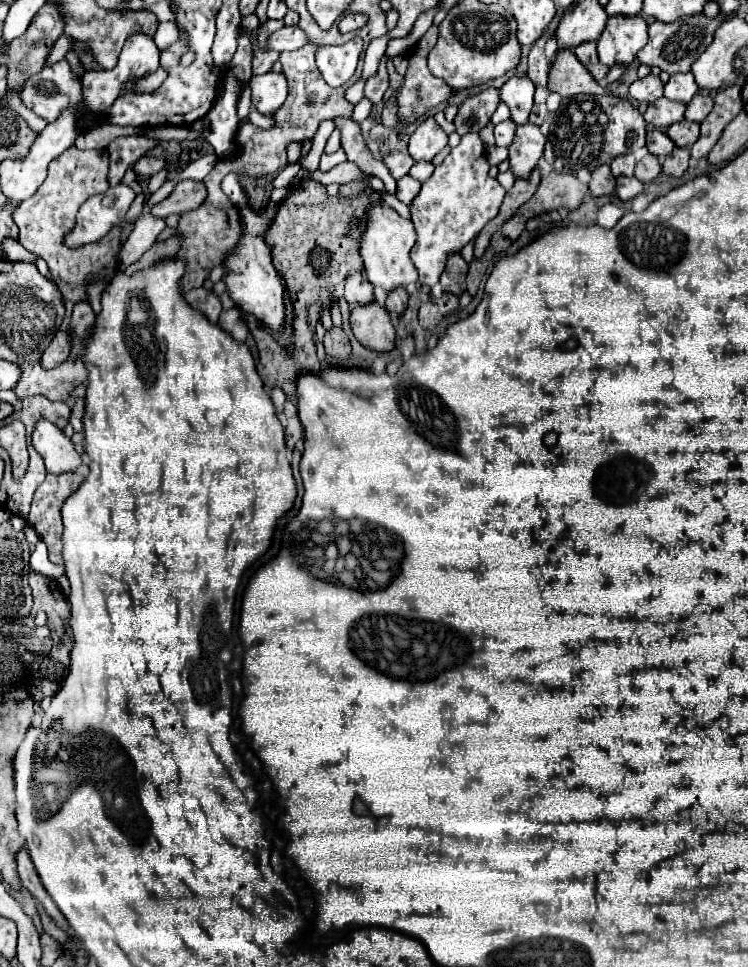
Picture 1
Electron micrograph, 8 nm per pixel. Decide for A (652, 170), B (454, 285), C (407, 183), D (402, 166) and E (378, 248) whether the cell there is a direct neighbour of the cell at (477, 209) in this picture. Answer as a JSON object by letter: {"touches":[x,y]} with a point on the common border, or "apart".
{"A":"apart","B":{"touches":[445,263]},"C":{"touches":[416,194]},"D":"apart","E":{"touches":[412,248]}}

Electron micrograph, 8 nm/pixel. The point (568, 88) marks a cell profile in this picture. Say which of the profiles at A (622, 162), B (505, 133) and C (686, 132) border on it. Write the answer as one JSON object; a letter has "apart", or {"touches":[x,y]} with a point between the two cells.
{"A":"apart","B":"apart","C":"apart"}

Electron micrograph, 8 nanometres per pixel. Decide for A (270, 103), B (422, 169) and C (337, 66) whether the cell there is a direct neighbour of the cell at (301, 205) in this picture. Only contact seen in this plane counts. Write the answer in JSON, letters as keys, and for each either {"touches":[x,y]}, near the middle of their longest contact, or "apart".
{"A":"apart","B":"apart","C":"apart"}

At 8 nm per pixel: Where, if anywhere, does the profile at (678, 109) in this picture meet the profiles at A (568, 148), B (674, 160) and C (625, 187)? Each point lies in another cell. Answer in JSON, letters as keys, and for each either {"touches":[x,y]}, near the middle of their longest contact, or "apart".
{"A":{"touches":[645,120]},"B":"apart","C":"apart"}

